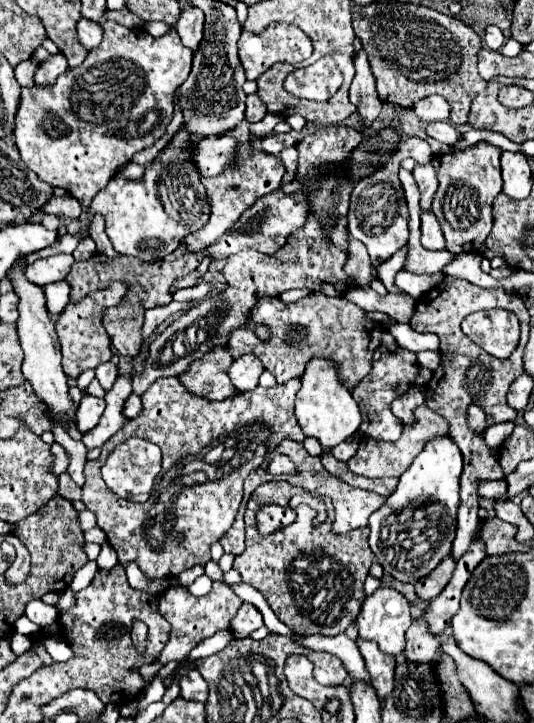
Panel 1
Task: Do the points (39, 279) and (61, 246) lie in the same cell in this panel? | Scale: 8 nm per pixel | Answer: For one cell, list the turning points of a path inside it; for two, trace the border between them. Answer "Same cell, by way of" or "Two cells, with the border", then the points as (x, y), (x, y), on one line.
Two cells, with the border (24, 266), (28, 266), (38, 259), (46, 259), (46, 257), (60, 253), (72, 255)

